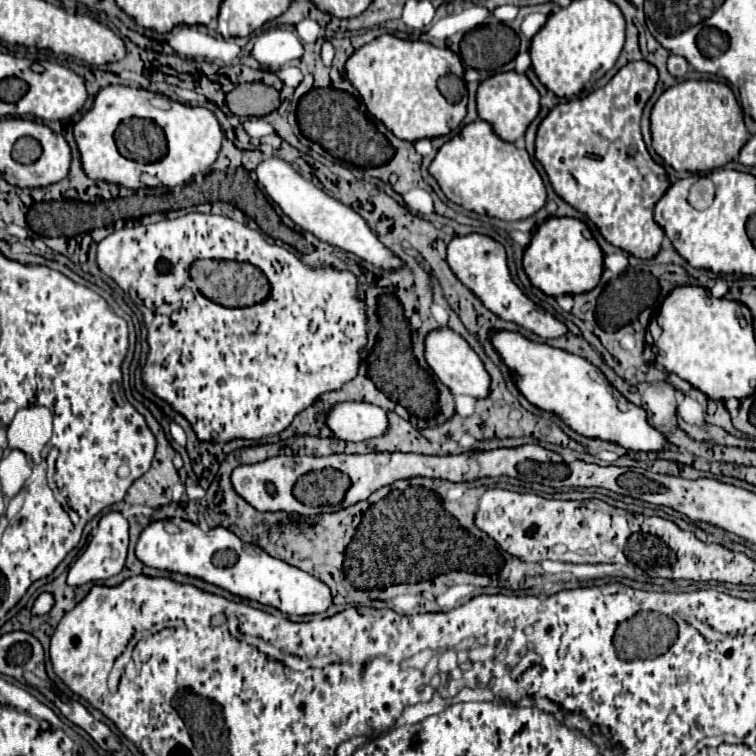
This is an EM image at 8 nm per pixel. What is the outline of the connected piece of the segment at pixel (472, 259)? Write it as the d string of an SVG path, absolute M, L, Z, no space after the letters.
M471 233L465 237L455 237L449 247L447 247L447 263L451 267L451 271L457 275L457 279L469 287L479 299L481 303L493 311L495 315L499 315L505 321L513 321L517 325L521 325L527 331L533 331L539 337L545 339L553 339L553 337L561 337L567 333L567 327L557 321L551 313L539 309L529 297L523 295L523 291L513 283L509 267L507 267L507 255L505 255L505 247L501 243L497 243L495 239L487 237L487 235L479 235L479 233Z

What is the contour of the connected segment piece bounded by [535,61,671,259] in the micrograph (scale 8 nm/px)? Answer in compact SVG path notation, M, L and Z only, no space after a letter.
M631 61L601 89L587 97L555 105L541 121L535 139L535 159L543 165L555 193L577 211L585 213L611 245L639 259L651 259L659 253L663 229L653 219L653 207L669 189L667 171L655 163L641 137L641 113L657 85L657 71L647 61Z

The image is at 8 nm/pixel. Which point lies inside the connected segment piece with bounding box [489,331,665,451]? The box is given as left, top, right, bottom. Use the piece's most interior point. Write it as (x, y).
(555, 380)

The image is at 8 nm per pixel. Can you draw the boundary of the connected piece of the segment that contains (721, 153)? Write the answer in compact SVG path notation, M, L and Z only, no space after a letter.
M681 81L669 87L651 111L651 135L653 149L665 163L675 171L689 173L707 173L727 165L749 139L733 91L715 81Z

